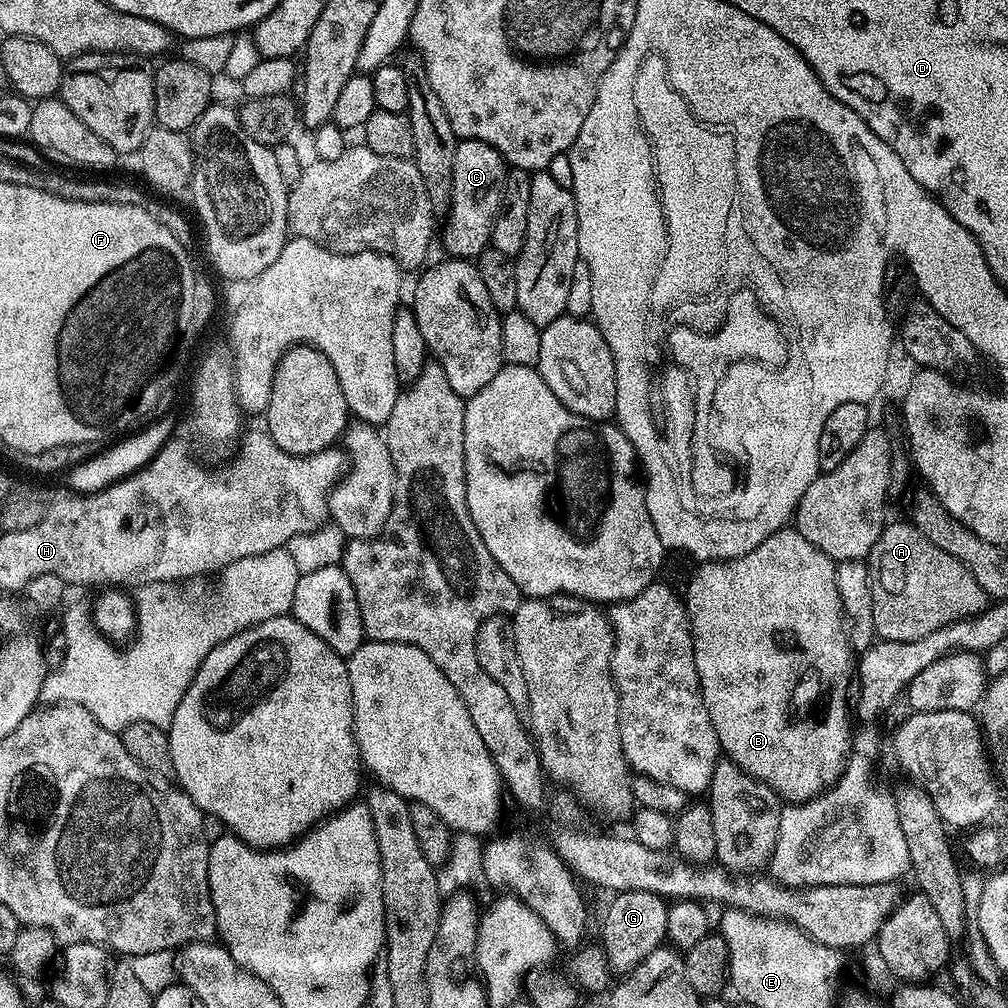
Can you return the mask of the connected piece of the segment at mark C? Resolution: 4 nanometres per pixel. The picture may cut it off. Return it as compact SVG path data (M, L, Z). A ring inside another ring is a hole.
M460 140L454 150L454 170L452 171L452 198L447 205L448 221L444 224L444 248L449 257L472 260L479 257L492 242L492 227L502 211L504 203L504 185L506 183L506 165L504 159L486 142Z

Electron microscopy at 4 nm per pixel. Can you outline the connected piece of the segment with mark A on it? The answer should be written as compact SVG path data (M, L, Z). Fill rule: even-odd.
M911 522L889 523L866 557L874 594L874 626L880 640L910 642L947 624L969 620L989 607L990 597L958 558L938 550Z

